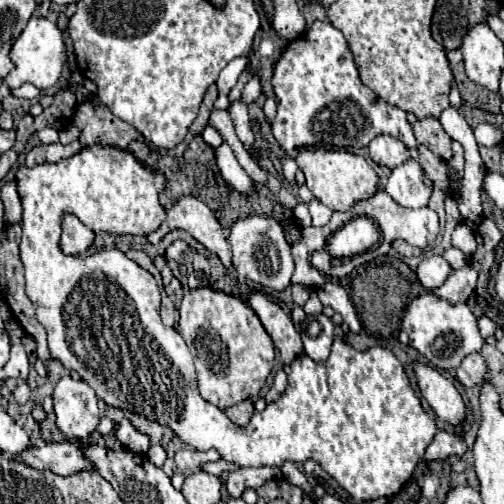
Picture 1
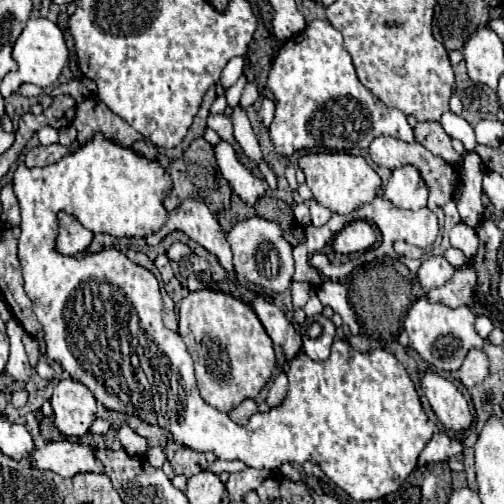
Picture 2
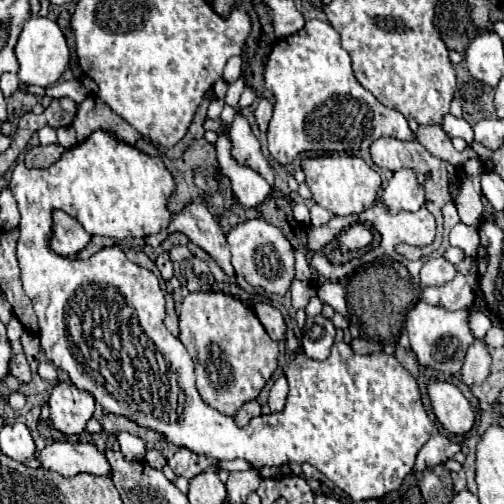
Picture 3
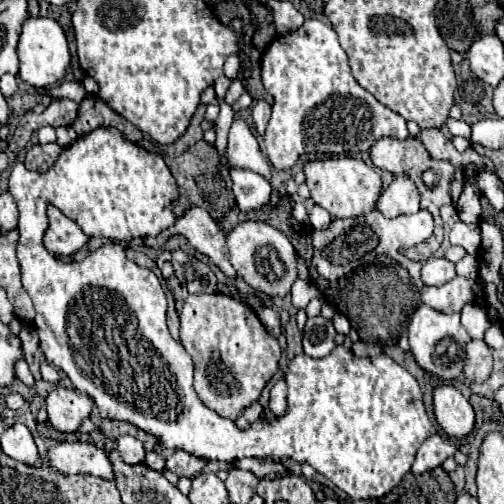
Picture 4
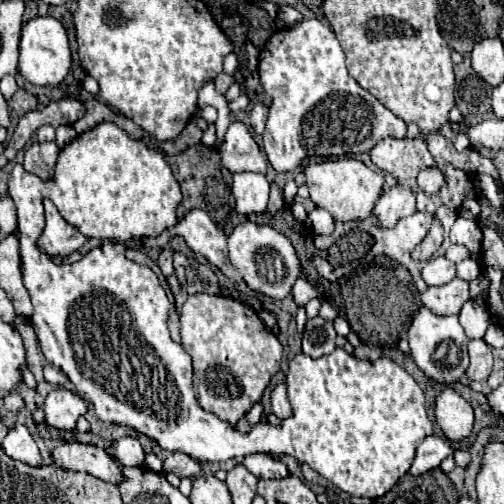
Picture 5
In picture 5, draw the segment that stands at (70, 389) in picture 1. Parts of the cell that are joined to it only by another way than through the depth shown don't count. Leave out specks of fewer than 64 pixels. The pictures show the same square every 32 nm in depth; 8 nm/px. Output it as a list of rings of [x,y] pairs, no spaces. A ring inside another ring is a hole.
[[[56,388],[46,396],[42,410],[48,426],[58,430],[74,430],[78,416],[86,414],[88,402],[66,388]]]

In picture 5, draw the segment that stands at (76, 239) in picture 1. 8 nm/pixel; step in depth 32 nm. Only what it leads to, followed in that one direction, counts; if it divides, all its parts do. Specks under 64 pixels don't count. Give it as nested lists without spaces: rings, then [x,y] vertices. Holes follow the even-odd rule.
[[[45,199],[43,204],[46,226],[36,246],[48,256],[68,256],[70,252],[78,250],[86,238],[58,214],[57,208],[49,199]]]

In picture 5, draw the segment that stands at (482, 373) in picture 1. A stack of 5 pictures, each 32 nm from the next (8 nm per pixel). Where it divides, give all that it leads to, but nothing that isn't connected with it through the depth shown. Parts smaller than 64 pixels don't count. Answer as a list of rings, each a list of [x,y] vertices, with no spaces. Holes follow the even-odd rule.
[[[470,340],[468,354],[470,366],[466,370],[466,376],[470,380],[486,380],[492,372],[492,346],[488,346],[484,340]]]

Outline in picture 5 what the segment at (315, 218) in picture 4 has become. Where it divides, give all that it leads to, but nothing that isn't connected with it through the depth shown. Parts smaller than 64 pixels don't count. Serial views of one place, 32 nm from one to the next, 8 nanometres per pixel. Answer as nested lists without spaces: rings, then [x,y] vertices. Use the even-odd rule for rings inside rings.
[[[314,208],[310,214],[308,214],[308,218],[306,218],[306,226],[308,226],[308,230],[312,232],[312,234],[330,234],[332,232],[332,228],[334,228],[334,218],[326,212],[326,210],[322,210],[322,208]]]

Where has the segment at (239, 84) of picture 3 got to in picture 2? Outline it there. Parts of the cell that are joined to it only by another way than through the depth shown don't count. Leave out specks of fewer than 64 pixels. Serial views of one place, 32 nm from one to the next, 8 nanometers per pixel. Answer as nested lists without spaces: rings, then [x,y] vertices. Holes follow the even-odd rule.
[[[242,74],[238,81],[226,91],[225,97],[227,99],[228,106],[233,108],[239,104],[242,92],[247,82],[246,76]]]

